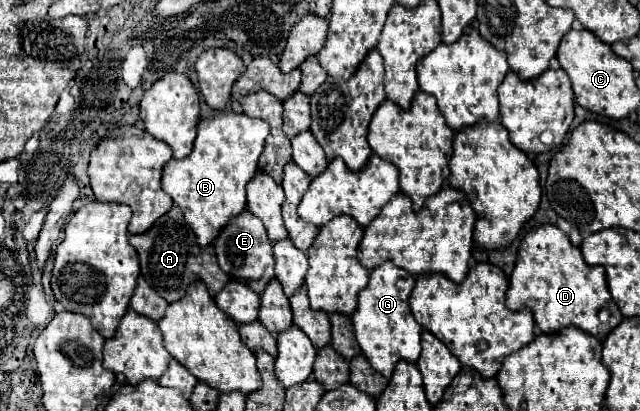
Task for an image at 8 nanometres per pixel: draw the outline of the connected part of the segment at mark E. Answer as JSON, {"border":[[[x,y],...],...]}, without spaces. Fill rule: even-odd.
{"border":[[[248,208],[240,212],[236,218],[230,218],[230,222],[220,230],[216,242],[214,242],[216,258],[222,270],[238,282],[248,284],[256,294],[262,294],[266,284],[274,278],[274,258],[272,258],[272,242],[266,234],[266,228],[262,226],[260,218],[256,218]]]}

